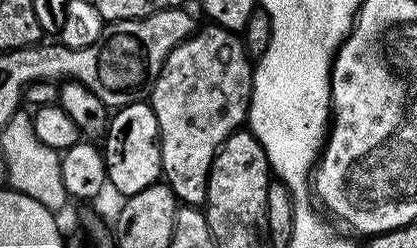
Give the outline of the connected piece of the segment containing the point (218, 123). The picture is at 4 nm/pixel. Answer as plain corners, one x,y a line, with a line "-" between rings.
208,26
212,28
204,28
193,31
192,35
187,36
180,44
175,44
170,50
170,54
164,59
162,70
152,81
150,85
150,103
154,110
154,118
158,118
158,130
160,131
160,171
163,179
166,181
172,193
176,196
177,201
184,206
200,206
207,201
208,198
208,175
212,172
212,163
216,160
216,155
220,153
220,149
224,147
224,143
245,127
248,119
248,107
252,101
252,74
254,71
253,61
245,48
245,41
239,35
230,30
219,26

